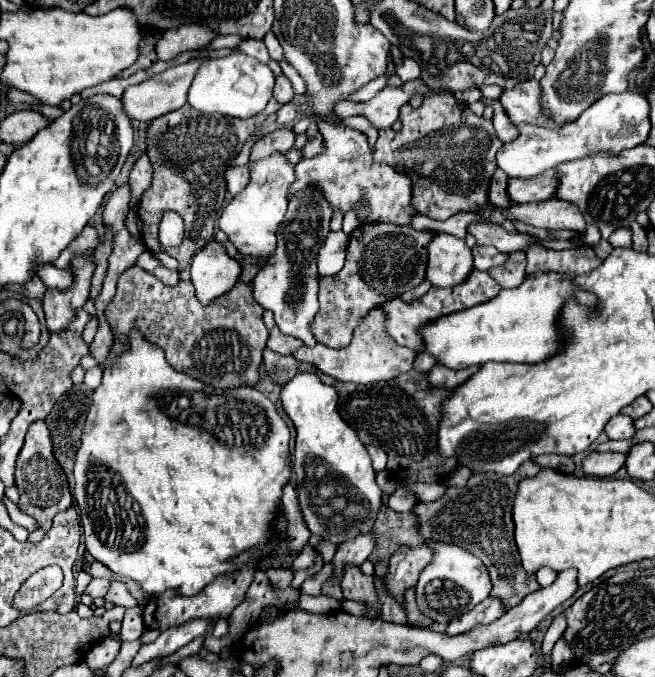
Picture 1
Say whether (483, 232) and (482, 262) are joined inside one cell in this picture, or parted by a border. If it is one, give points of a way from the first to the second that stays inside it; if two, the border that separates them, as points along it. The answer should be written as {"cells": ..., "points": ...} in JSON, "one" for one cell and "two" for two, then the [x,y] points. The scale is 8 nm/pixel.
{"cells":"two","points":[[477,245],[494,246],[495,248],[497,248],[497,250],[507,253],[508,255]]}

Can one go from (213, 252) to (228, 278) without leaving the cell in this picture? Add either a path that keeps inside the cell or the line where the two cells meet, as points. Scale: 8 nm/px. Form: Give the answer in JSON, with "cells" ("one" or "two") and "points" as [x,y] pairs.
{"cells":"one","points":[[217,265]]}

